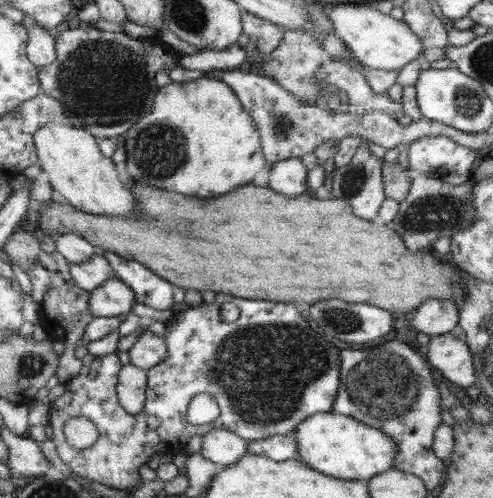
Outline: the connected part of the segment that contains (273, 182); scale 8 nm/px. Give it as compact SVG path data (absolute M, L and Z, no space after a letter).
M287 158L273 162L268 170L267 187L288 197L305 193L307 169L299 158Z

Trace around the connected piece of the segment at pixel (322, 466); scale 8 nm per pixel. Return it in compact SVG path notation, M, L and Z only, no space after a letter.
M317 412L307 416L291 434L297 441L297 459L317 472L342 480L369 481L376 474L392 469L397 452L395 441L379 429L333 412Z

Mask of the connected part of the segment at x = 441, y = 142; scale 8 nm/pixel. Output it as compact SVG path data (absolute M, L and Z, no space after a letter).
M443 136L419 138L408 145L409 169L452 185L470 178L475 160L477 154L473 149Z

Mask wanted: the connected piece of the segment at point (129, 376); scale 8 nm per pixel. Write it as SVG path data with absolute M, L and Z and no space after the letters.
M129 362L119 371L117 397L127 412L137 414L145 408L148 388L148 369Z

